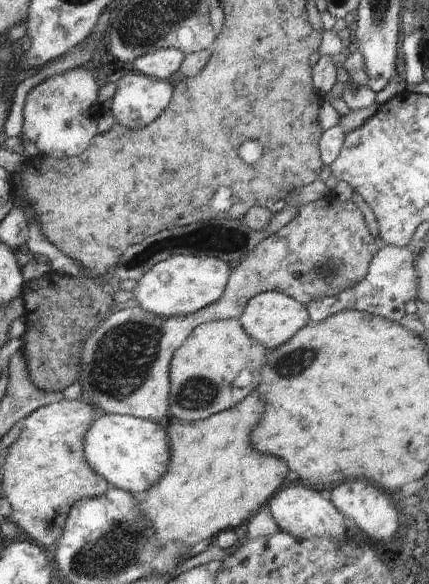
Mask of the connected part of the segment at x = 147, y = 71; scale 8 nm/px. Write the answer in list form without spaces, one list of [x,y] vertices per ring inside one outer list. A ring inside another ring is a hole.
[[[164,48],[134,60],[133,69],[145,76],[168,81],[180,69],[185,54],[180,48]]]

